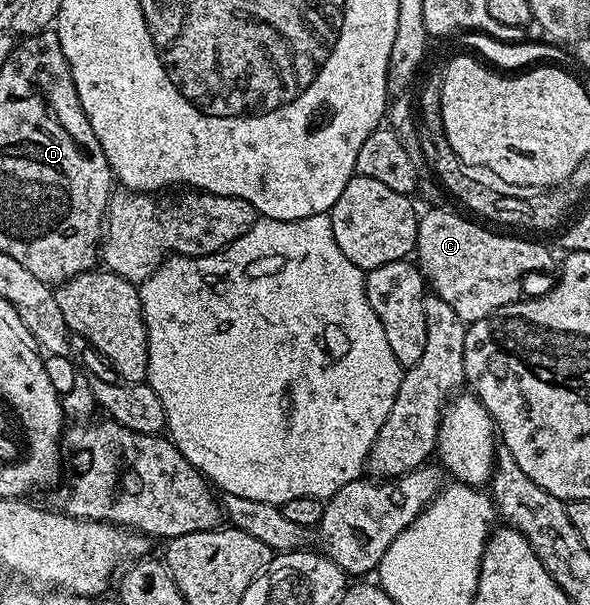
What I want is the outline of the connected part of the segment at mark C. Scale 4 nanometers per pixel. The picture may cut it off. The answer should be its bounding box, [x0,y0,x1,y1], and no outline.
[416,207,554,325]

